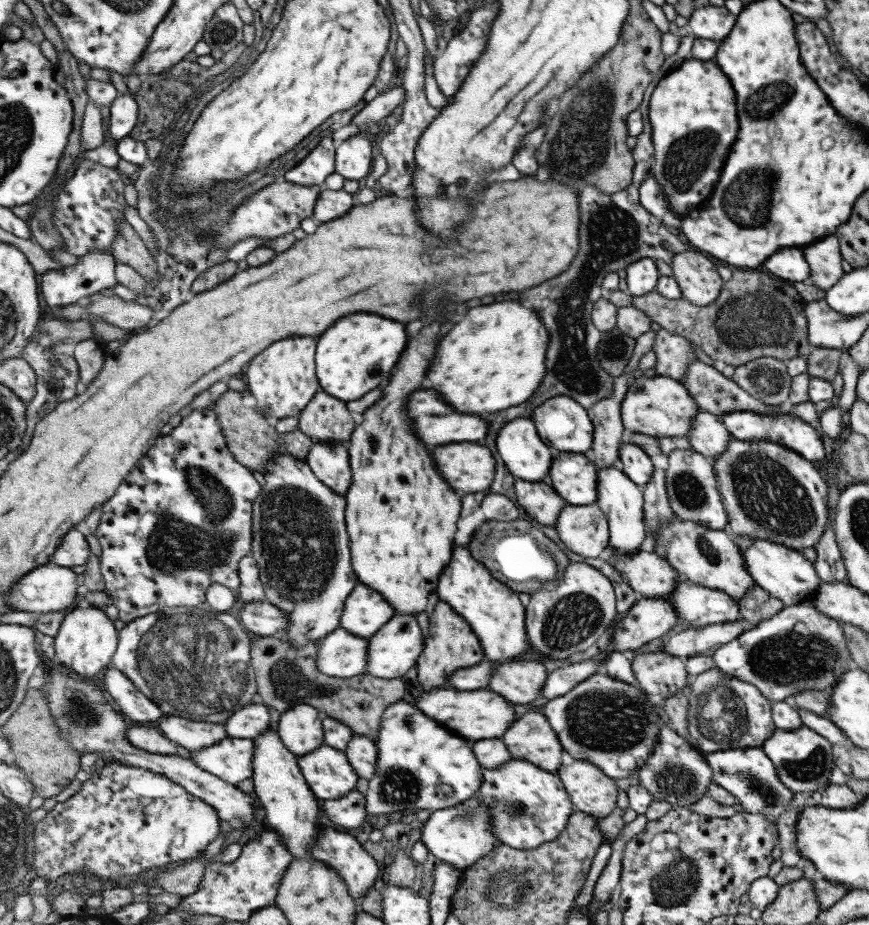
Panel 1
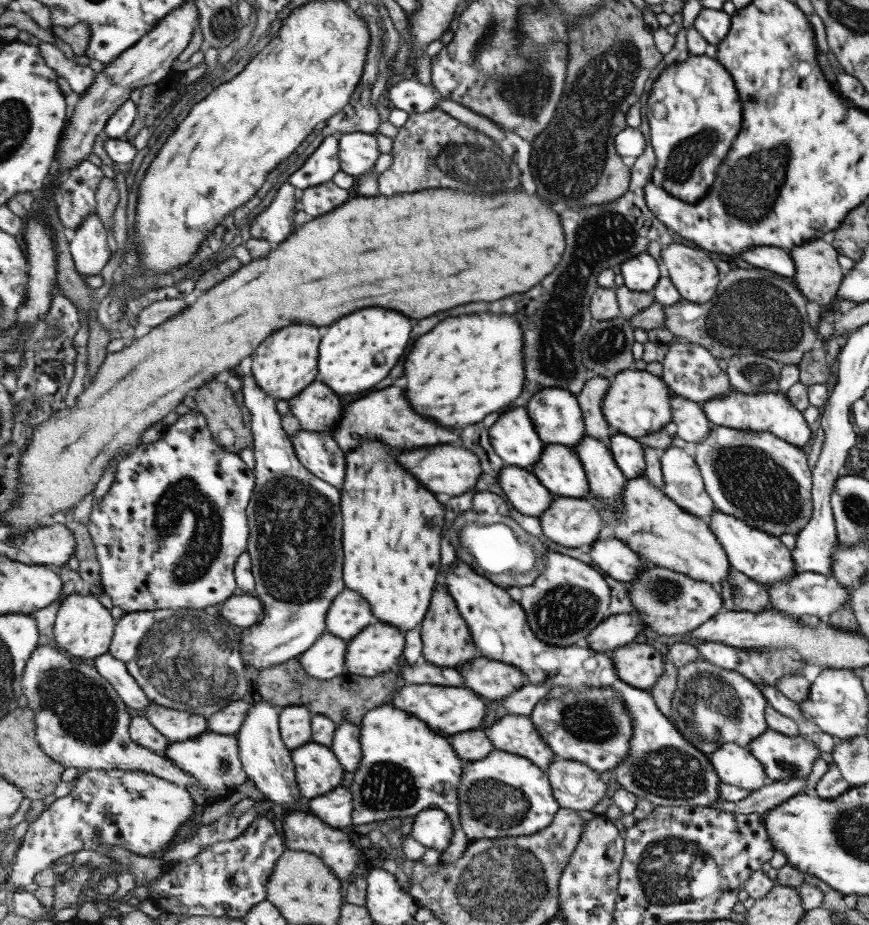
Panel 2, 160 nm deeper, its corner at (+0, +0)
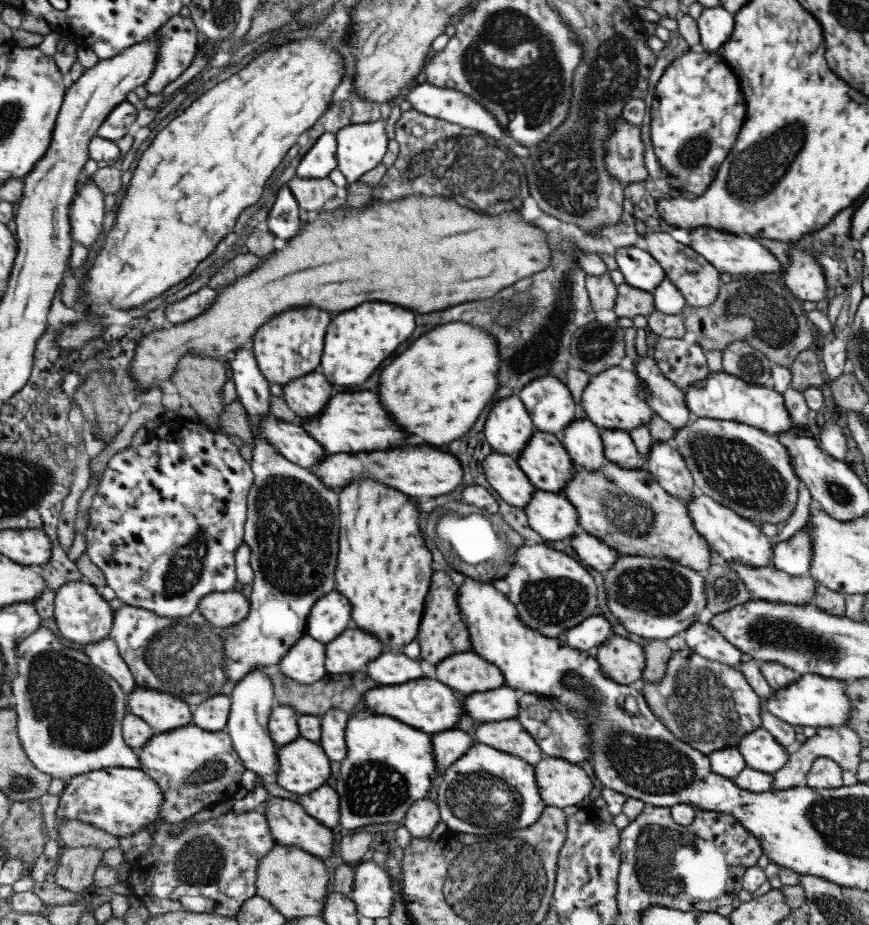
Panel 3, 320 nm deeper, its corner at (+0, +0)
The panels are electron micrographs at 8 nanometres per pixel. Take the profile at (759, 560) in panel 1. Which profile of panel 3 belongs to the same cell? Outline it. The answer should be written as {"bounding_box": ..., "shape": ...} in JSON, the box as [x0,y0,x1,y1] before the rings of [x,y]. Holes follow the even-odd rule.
{"bounding_box":[684,492,772,567],"shape":[[[694,492],[695,496],[690,498],[684,505],[687,507],[687,514],[701,538],[705,539],[711,554],[719,555],[725,562],[739,563],[750,567],[764,567],[769,565],[772,560],[772,548],[769,538],[761,533],[759,527],[749,519],[743,518],[735,511],[729,510],[726,506],[715,502],[712,498]]]}

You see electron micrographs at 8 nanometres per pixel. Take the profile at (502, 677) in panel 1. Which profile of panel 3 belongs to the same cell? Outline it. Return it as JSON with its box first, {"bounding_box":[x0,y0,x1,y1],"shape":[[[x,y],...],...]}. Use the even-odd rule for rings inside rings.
{"bounding_box":[434,650,504,695],"shape":[[[472,650],[443,658],[434,667],[439,682],[463,695],[504,686],[499,669]]]}

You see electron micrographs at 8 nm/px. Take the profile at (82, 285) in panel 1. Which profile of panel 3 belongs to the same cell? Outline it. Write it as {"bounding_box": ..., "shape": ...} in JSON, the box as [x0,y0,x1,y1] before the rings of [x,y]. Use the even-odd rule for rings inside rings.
{"bounding_box":[72,180,105,250],"shape":[[[91,180],[76,194],[72,202],[72,237],[87,250],[91,250],[97,244],[105,228],[105,195],[96,182]]]}

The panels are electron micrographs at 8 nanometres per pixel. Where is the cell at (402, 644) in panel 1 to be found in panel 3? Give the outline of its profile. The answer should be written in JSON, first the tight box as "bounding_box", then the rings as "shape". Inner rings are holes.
{"bounding_box":[325,628,382,674],"shape":[[[359,628],[345,630],[334,641],[326,643],[325,666],[330,674],[363,671],[372,658],[381,653],[382,642]]]}

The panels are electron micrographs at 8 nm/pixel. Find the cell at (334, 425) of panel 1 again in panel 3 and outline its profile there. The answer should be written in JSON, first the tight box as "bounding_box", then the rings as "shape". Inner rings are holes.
{"bounding_box":[282,371,335,418],"shape":[[[320,371],[297,378],[295,382],[282,386],[283,397],[287,405],[300,418],[317,418],[327,410],[330,400],[335,394],[330,380]]]}

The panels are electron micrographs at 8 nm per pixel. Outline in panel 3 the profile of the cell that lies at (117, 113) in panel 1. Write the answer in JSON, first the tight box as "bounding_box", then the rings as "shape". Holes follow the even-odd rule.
{"bounding_box":[98,100,138,140],"shape":[[[126,100],[114,108],[114,112],[107,117],[98,135],[107,140],[123,140],[124,136],[131,134],[137,120],[138,106]]]}

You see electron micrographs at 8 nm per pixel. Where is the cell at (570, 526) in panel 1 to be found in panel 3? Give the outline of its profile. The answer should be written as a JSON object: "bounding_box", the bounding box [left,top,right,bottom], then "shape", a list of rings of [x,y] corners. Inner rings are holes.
{"bounding_box":[522,490,578,540],"shape":[[[536,490],[522,509],[529,528],[545,540],[568,539],[578,525],[573,505],[565,497],[551,492]]]}

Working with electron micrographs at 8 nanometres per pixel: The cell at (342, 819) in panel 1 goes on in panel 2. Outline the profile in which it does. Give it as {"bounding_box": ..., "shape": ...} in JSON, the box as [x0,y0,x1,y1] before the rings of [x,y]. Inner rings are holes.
{"bounding_box":[309,786,353,829],"shape":[[[339,786],[322,797],[310,799],[309,810],[336,829],[350,826],[353,824],[353,793]]]}

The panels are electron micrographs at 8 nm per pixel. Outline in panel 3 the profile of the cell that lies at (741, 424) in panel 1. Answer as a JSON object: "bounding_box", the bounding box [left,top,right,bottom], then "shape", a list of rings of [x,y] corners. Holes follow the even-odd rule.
{"bounding_box":[682,372,794,435],"shape":[[[725,372],[709,373],[707,380],[701,380],[682,392],[685,407],[693,417],[739,422],[745,426],[763,430],[769,435],[787,434],[794,425],[779,393],[769,387],[743,382]]]}

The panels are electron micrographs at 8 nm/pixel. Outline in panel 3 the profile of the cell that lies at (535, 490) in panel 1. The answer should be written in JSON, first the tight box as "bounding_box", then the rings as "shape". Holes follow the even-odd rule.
{"bounding_box":[482,451,536,508],"shape":[[[491,451],[482,462],[483,476],[495,497],[514,507],[523,508],[536,491],[512,456]]]}

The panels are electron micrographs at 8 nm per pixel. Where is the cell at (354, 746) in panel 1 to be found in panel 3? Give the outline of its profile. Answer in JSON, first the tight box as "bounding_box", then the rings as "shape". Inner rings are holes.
{"bounding_box":[319,709,350,762],"shape":[[[331,709],[321,717],[322,737],[319,743],[331,760],[339,762],[346,753],[344,728],[350,715],[339,709]]]}

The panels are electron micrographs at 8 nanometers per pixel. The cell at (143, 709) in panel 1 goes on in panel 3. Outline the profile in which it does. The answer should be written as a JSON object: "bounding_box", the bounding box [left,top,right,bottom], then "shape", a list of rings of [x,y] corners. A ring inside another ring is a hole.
{"bounding_box":[84,637,137,695],"shape":[[[107,637],[102,641],[91,643],[85,646],[84,650],[101,670],[107,671],[117,680],[128,695],[137,686],[135,675],[124,661],[113,639]]]}

